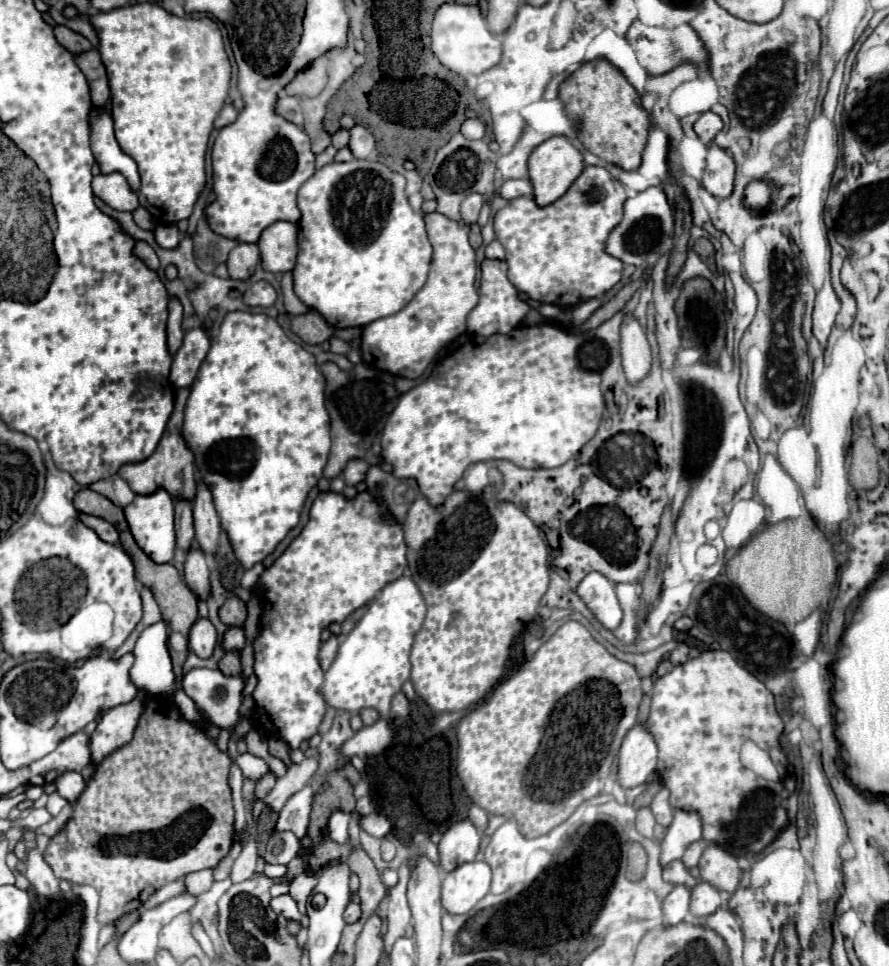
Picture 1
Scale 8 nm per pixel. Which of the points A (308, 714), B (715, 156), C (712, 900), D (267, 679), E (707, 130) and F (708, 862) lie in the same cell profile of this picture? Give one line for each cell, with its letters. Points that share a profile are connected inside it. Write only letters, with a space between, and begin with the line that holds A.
A D
B
C
E
F

